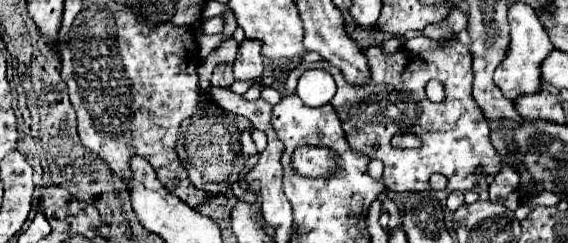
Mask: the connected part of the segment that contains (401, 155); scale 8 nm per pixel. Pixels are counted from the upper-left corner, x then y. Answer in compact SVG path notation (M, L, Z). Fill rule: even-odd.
M380 35L376 45L364 47L362 53L368 59L368 69L370 69L370 81L364 87L354 87L350 85L342 71L336 69L334 65L322 61L322 63L302 63L298 69L290 71L290 75L286 77L284 83L284 91L282 93L296 93L296 83L304 71L309 69L324 69L334 77L338 91L336 95L330 99L330 105L334 107L334 111L338 113L338 119L342 121L342 129L346 133L346 139L350 143L350 147L354 151L366 153L372 159L380 159L384 163L384 181L386 187L390 191L430 191L430 175L440 173L448 179L448 185L442 193L438 193L440 199L446 199L448 193L452 191L476 191L480 193L484 189L484 181L486 175L496 175L500 171L500 155L494 151L492 143L490 143L490 129L488 123L484 119L484 113L478 109L476 101L472 99L472 61L468 55L468 49L456 39L448 39L450 45L442 47L442 49L434 49L434 51L426 51L426 53L408 53L406 49L402 49L400 53L394 55L384 55L380 43L390 39L390 35ZM430 79L438 79L446 85L446 99L442 103L432 103L426 97L426 83ZM398 133L414 133L420 141L422 147L418 149L394 149L390 145L390 139Z

